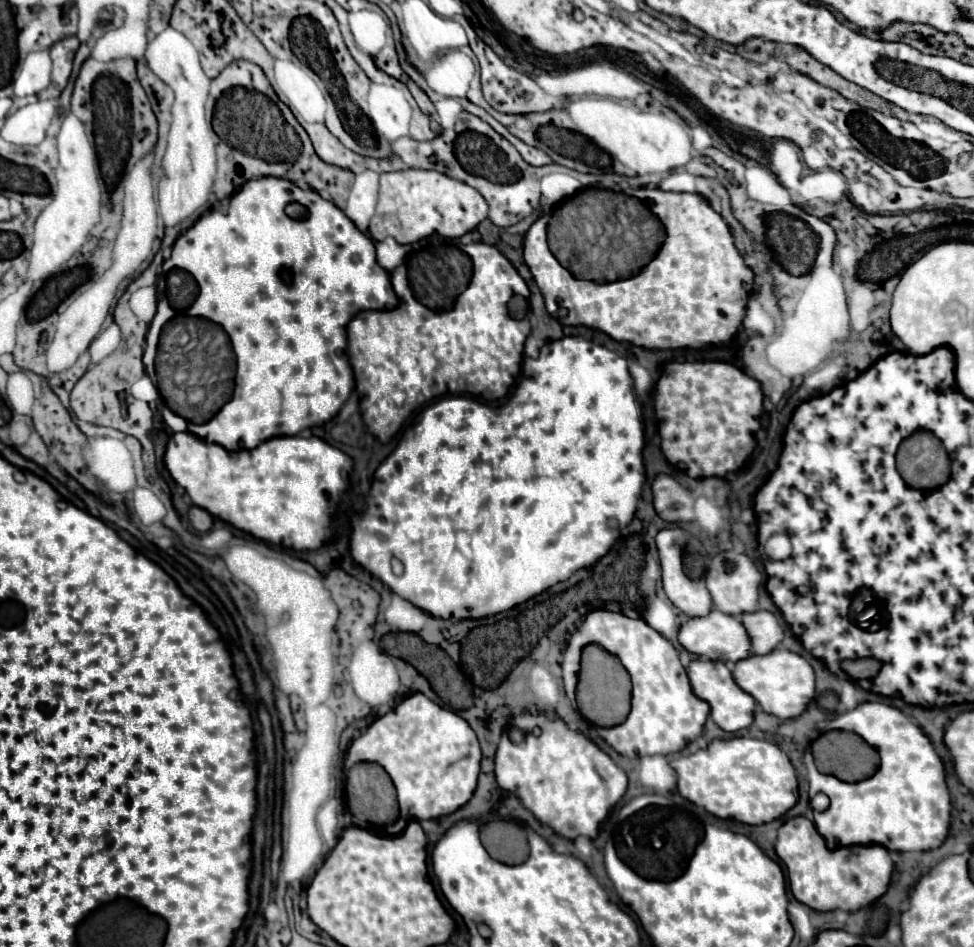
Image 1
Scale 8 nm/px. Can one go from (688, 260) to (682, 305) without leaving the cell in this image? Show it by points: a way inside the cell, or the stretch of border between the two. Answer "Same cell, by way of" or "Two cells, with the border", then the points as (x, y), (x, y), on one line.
Same cell, by way of (690, 283)

